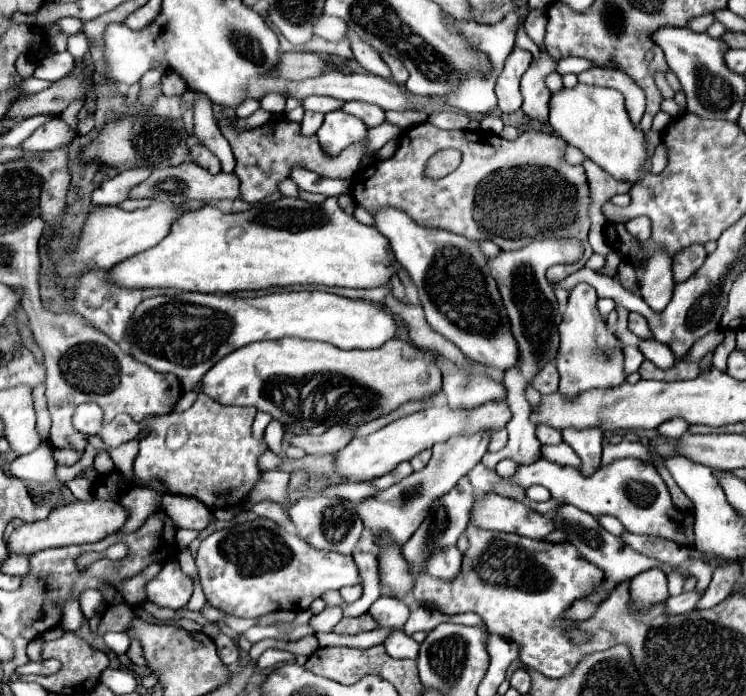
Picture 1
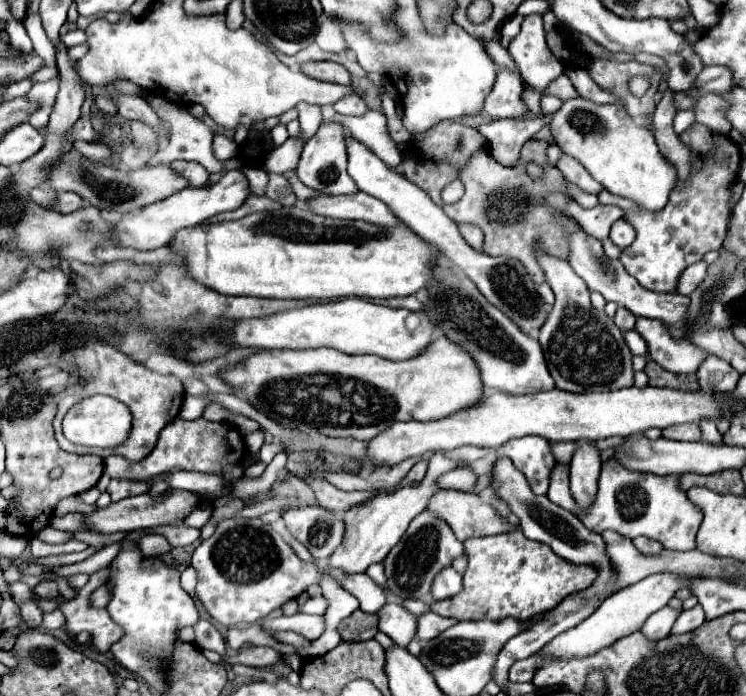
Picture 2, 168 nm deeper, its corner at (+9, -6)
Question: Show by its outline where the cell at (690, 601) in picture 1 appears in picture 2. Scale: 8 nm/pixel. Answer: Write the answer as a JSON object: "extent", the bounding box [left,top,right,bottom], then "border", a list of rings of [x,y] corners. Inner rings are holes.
{"extent":[641,607,679,641],"border":[[[671,607],[659,609],[659,611],[653,613],[653,615],[645,621],[645,625],[641,627],[643,635],[647,635],[647,639],[651,639],[651,641],[665,639],[665,637],[669,635],[669,631],[671,631],[671,627],[673,627],[677,615],[679,615],[679,611],[675,611],[675,609],[671,609]]]}

